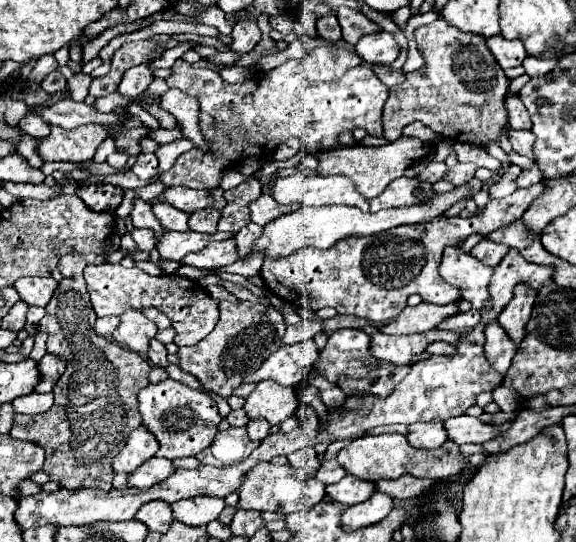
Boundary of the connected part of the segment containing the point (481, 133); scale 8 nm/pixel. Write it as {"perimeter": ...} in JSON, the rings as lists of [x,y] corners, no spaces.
{"perimeter":[[[436,19],[430,25],[422,25],[414,31],[418,51],[424,59],[424,67],[408,73],[406,81],[390,91],[390,97],[384,105],[384,139],[394,141],[402,135],[402,129],[412,123],[412,121],[422,121],[428,125],[432,131],[440,133],[446,139],[460,141],[460,143],[470,143],[478,147],[486,145],[498,145],[500,135],[506,127],[506,109],[502,109],[502,97],[508,91],[508,77],[504,75],[502,67],[486,49],[486,39],[476,33],[464,33],[454,25],[448,25],[444,19]]]}

